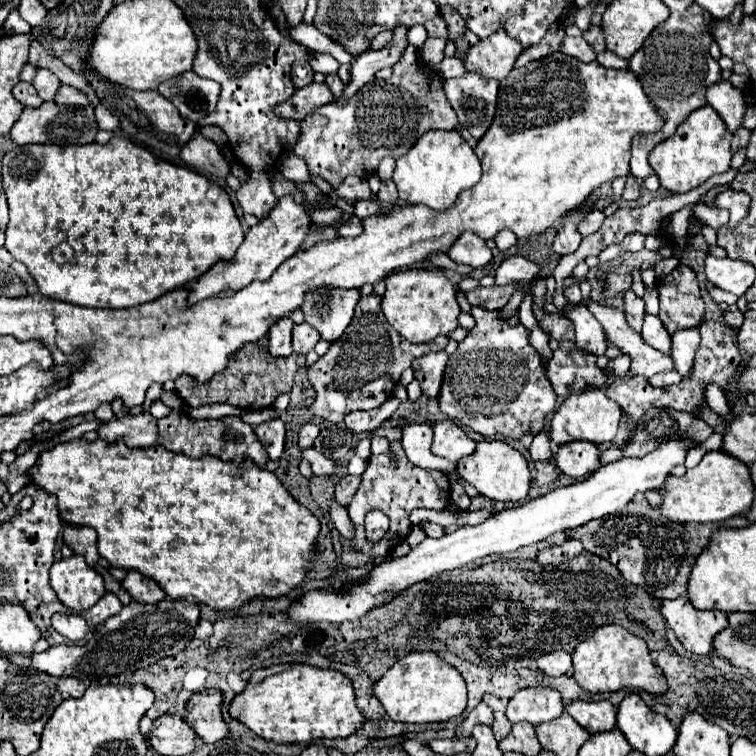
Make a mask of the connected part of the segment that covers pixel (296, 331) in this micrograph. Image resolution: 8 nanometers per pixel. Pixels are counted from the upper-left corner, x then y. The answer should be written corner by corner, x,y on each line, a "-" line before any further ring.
308,323
294,325
294,329
292,329
292,347
294,347
296,353
312,351
318,341
320,341
320,335
314,327
310,327

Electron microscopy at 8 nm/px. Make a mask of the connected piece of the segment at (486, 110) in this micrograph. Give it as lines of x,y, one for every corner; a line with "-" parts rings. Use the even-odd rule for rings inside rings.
466,71
462,77
446,79
444,93
456,111
458,121
468,127
476,139
480,139
494,119
498,81
484,79
474,71

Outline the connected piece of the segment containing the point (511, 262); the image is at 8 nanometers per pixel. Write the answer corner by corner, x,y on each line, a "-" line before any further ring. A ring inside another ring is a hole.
508,257
496,269
496,283
498,285
522,285
530,283
540,275
540,265
528,261
526,257

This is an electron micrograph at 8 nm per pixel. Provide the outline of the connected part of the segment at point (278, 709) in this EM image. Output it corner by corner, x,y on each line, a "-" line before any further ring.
282,663
256,669
242,693
238,693
228,713
244,723
252,733
276,743
310,743
312,739
348,737
364,725
356,707
350,679
340,671
326,671
310,665

